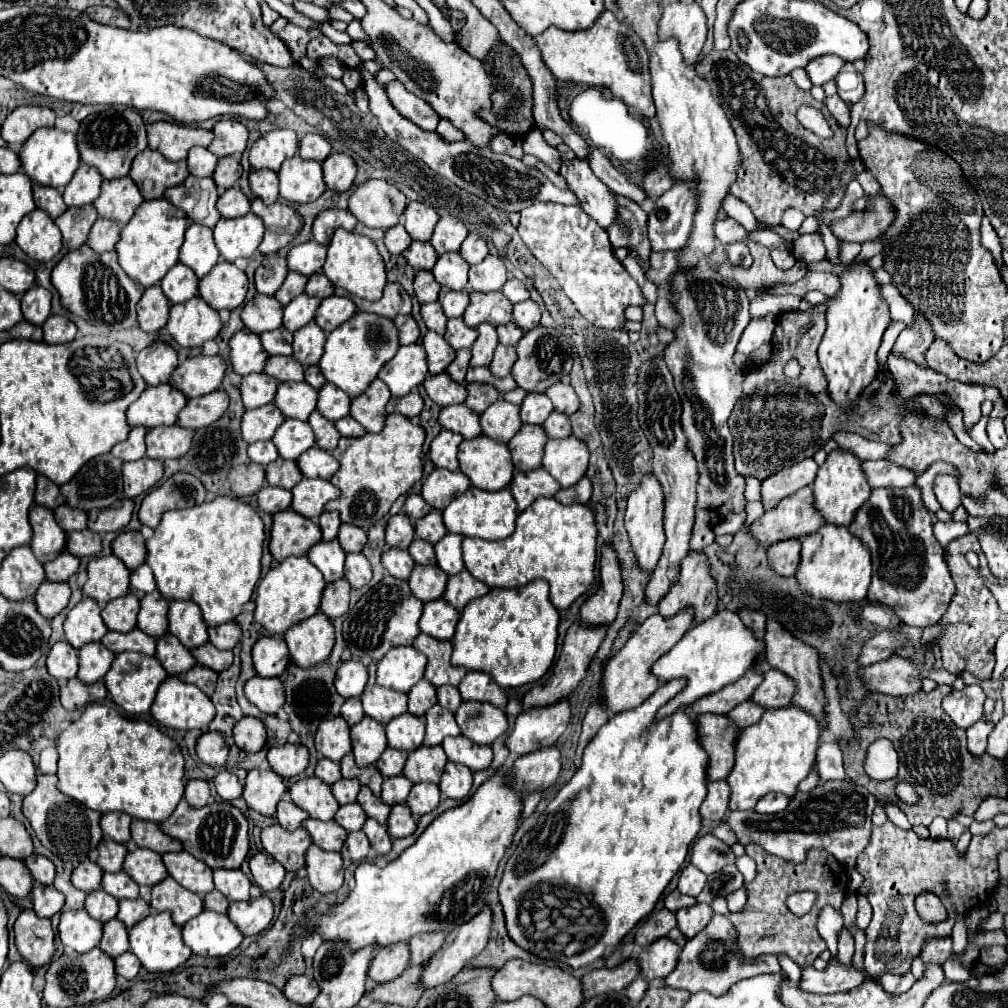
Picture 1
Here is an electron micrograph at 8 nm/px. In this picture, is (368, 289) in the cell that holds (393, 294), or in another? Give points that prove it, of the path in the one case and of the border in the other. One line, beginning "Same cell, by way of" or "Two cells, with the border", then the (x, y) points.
Two cells, with the border (351, 296), (356, 296), (368, 300), (369, 302), (379, 301), (382, 298), (387, 282)

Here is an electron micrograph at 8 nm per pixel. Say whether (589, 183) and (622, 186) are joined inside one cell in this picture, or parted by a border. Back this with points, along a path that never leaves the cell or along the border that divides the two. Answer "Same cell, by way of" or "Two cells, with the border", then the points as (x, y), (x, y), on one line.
Two cells, with the border (585, 160), (594, 172), (594, 175), (610, 189), (613, 189), (617, 196)

